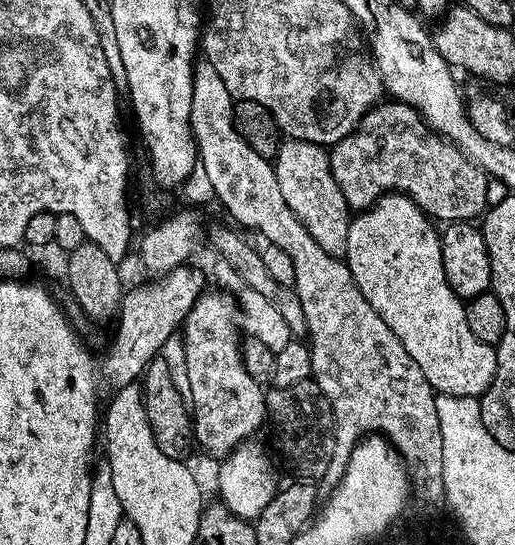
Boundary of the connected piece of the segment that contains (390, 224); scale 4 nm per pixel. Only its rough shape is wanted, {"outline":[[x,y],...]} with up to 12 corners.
{"outline":[[407,195],[350,221],[343,261],[437,394],[480,399],[441,235]]}

